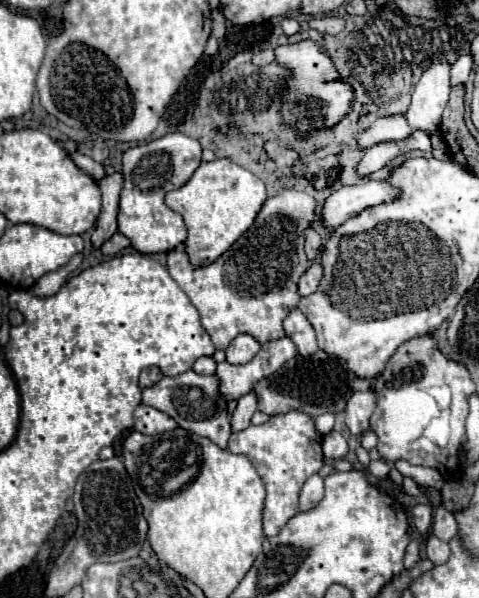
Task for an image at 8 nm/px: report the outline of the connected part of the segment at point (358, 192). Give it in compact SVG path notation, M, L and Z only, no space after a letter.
M368 180L360 186L344 186L324 202L324 224L338 228L340 224L358 216L370 206L380 206L382 202L398 200L400 194L402 192L398 190L398 186L386 180Z

